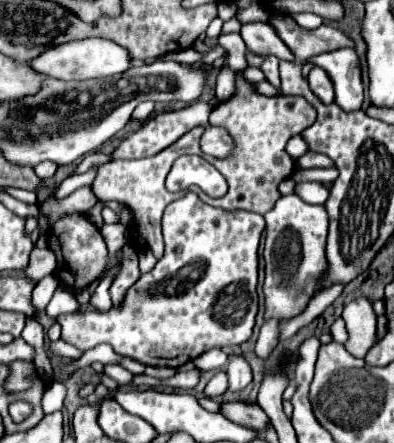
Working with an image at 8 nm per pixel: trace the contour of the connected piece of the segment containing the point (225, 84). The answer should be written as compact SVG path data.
M225 61L217 77L215 97L219 102L223 102L231 98L235 91L235 72L230 69L227 61Z

